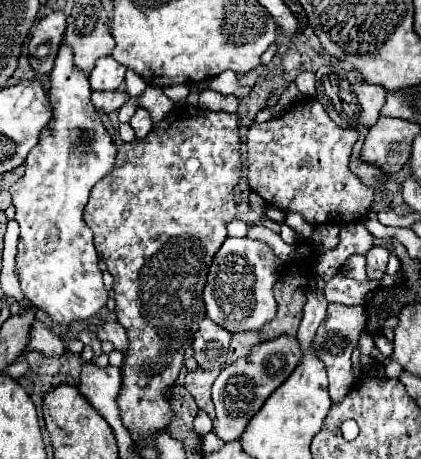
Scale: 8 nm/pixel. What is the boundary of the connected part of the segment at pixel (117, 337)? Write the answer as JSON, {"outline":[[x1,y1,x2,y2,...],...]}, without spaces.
{"outline":[[102,322,98,328,96,328,96,336,100,340,108,340,114,344,114,348,118,348,120,352,126,352,126,332,124,328,118,324,118,322]]}

